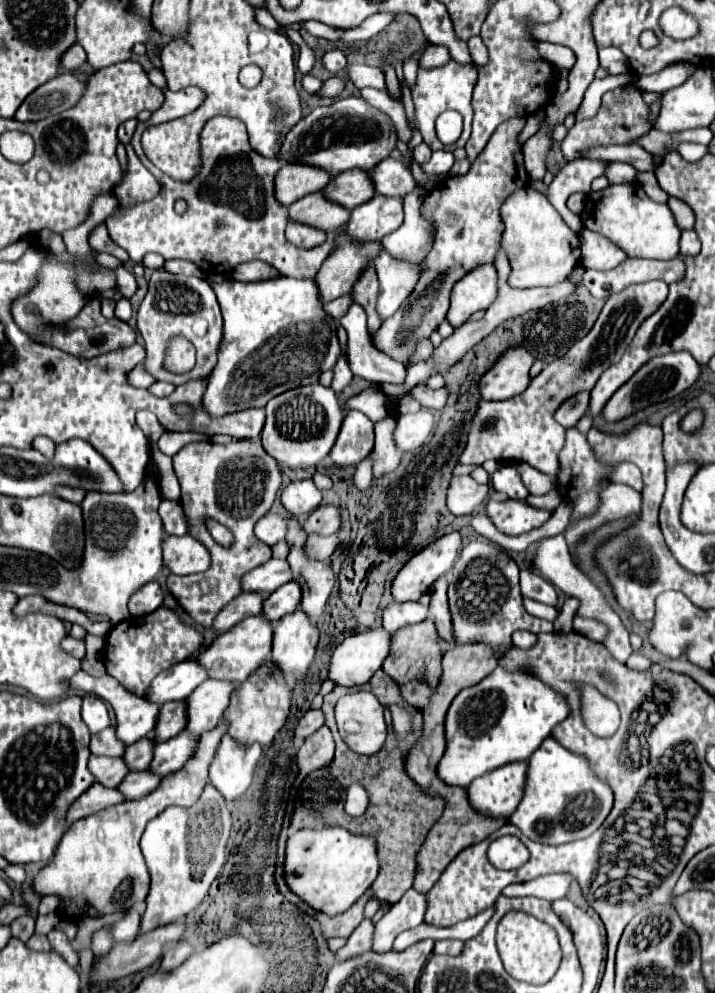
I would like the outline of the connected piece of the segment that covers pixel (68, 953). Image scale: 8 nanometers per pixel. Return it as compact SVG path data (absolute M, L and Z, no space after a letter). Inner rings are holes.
M54 929L54 931L50 931L50 933L48 933L48 939L50 939L50 943L52 943L52 949L54 949L56 953L64 955L64 957L66 957L66 961L70 963L70 967L78 969L78 955L76 955L76 953L74 953L74 949L70 947L66 933L64 933L64 931L60 931L60 929Z

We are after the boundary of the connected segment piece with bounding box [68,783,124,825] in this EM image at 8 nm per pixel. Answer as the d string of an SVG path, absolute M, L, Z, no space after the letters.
M92 783L92 787L88 791L84 791L84 795L80 795L72 803L72 807L68 811L68 825L86 815L92 815L92 813L102 811L112 805L118 805L122 801L124 801L124 795L120 793L120 789L108 789L102 783Z

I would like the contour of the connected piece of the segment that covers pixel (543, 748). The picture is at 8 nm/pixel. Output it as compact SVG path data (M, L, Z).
M550 737L540 745L540 749L536 753L532 753L528 763L530 763L530 769L528 769L524 799L520 801L518 809L510 815L510 823L520 827L520 831L528 839L532 839L536 843L546 843L546 845L562 845L562 843L568 843L574 839L584 839L584 837L592 835L604 823L604 819L608 817L608 813L612 811L612 805L614 805L612 787L606 783L606 779L602 779L600 775L596 775L592 771L592 765L584 757L570 753L554 737Z

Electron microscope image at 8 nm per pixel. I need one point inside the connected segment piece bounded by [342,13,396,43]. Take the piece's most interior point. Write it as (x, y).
(374, 23)

